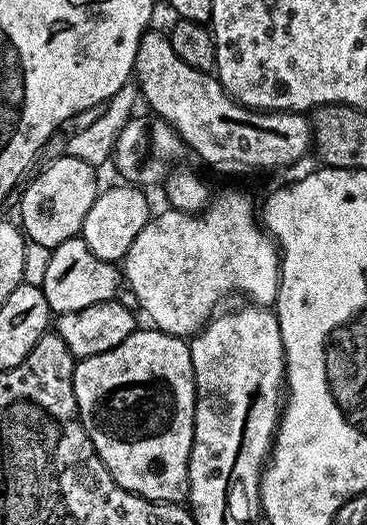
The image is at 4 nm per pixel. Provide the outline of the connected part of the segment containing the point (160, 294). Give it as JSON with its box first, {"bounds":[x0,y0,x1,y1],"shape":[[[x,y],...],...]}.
{"bounds":[121,190,281,340],"shape":[[[231,190],[228,194],[212,197],[211,205],[201,214],[186,214],[180,210],[170,208],[164,209],[164,214],[156,213],[151,221],[145,224],[145,228],[141,228],[141,232],[137,232],[137,240],[133,240],[133,245],[129,247],[129,252],[124,256],[121,263],[121,274],[125,279],[126,285],[137,296],[139,301],[139,310],[147,313],[151,317],[150,325],[157,330],[164,330],[166,334],[176,334],[179,338],[187,340],[199,333],[204,326],[207,325],[212,317],[215,305],[222,298],[227,298],[230,294],[244,294],[248,303],[270,307],[279,296],[279,275],[281,273],[281,251],[274,238],[267,233],[266,229],[261,225],[260,219],[257,217],[257,206],[254,206],[249,199],[237,191]]]}

